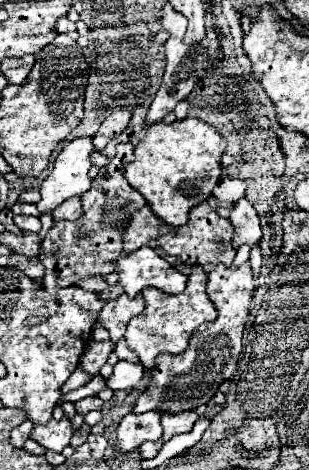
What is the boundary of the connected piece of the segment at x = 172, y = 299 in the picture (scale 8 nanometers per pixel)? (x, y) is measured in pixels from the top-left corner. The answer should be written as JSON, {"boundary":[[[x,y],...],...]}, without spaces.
{"boundary":[[[202,267],[192,269],[186,289],[178,295],[166,295],[158,289],[144,289],[142,295],[146,301],[146,309],[142,315],[130,321],[126,329],[126,343],[148,369],[154,367],[158,353],[182,353],[196,327],[208,321],[216,321],[216,309],[206,297],[206,273]]]}

